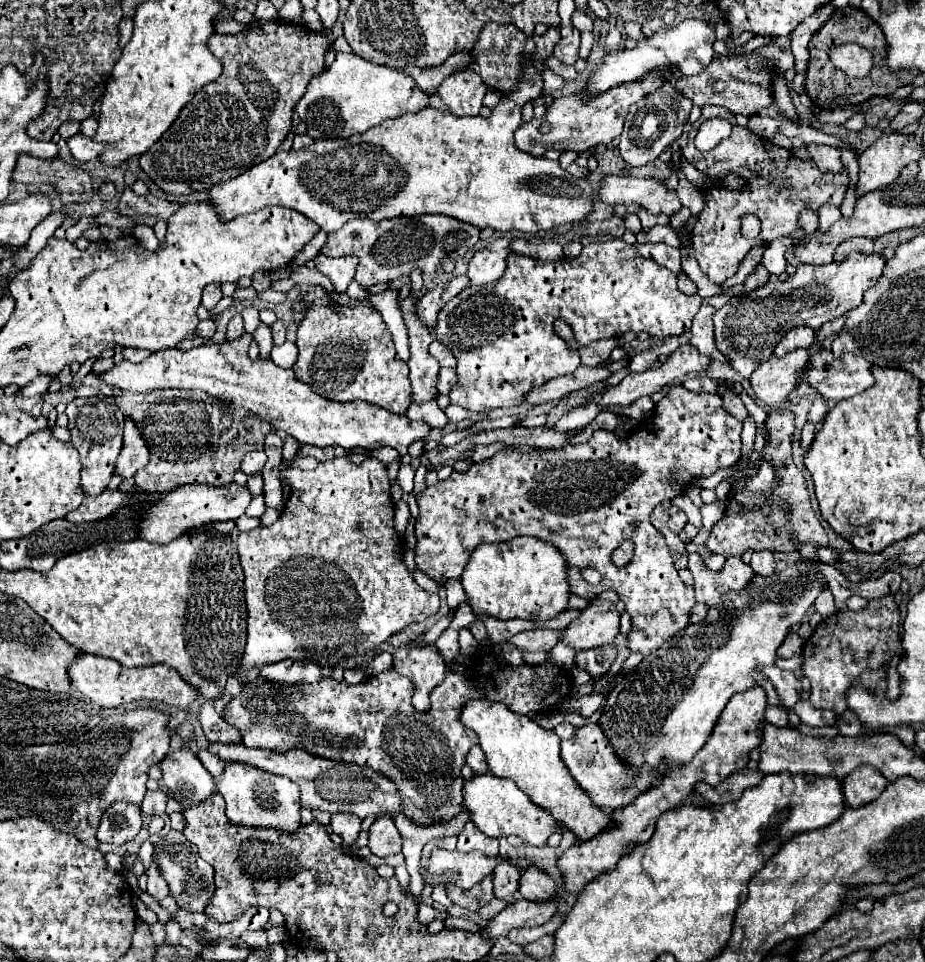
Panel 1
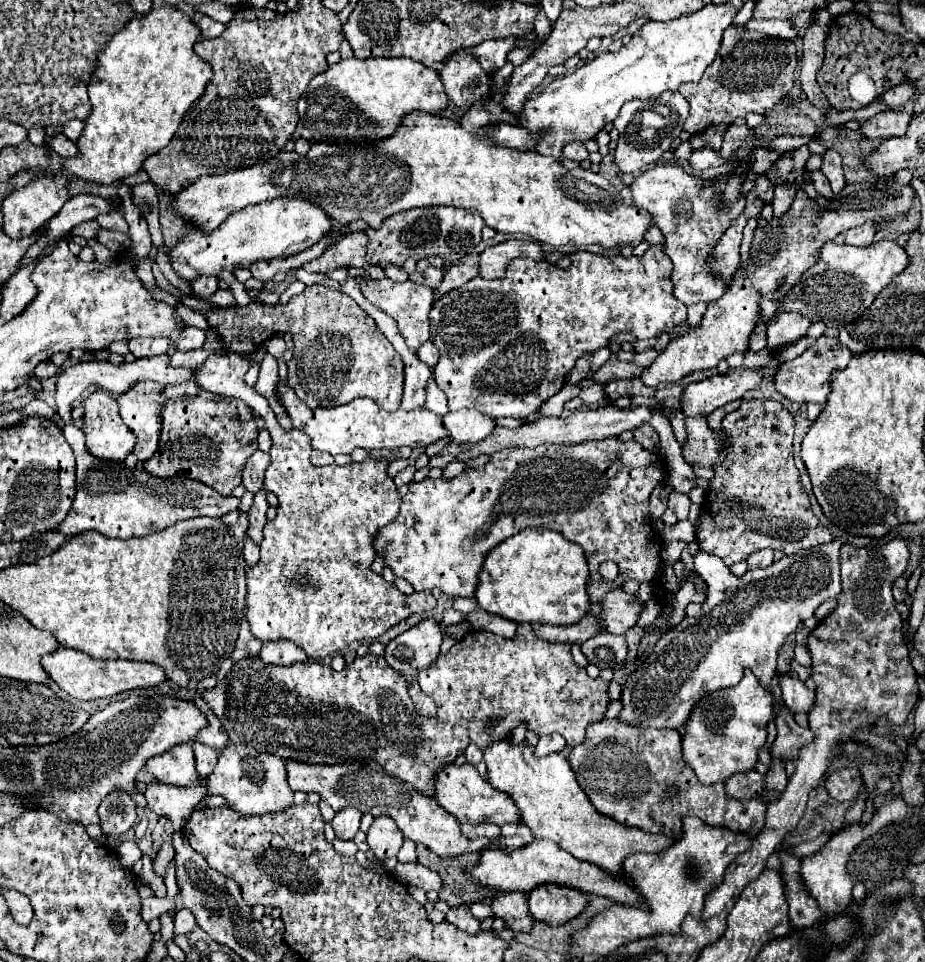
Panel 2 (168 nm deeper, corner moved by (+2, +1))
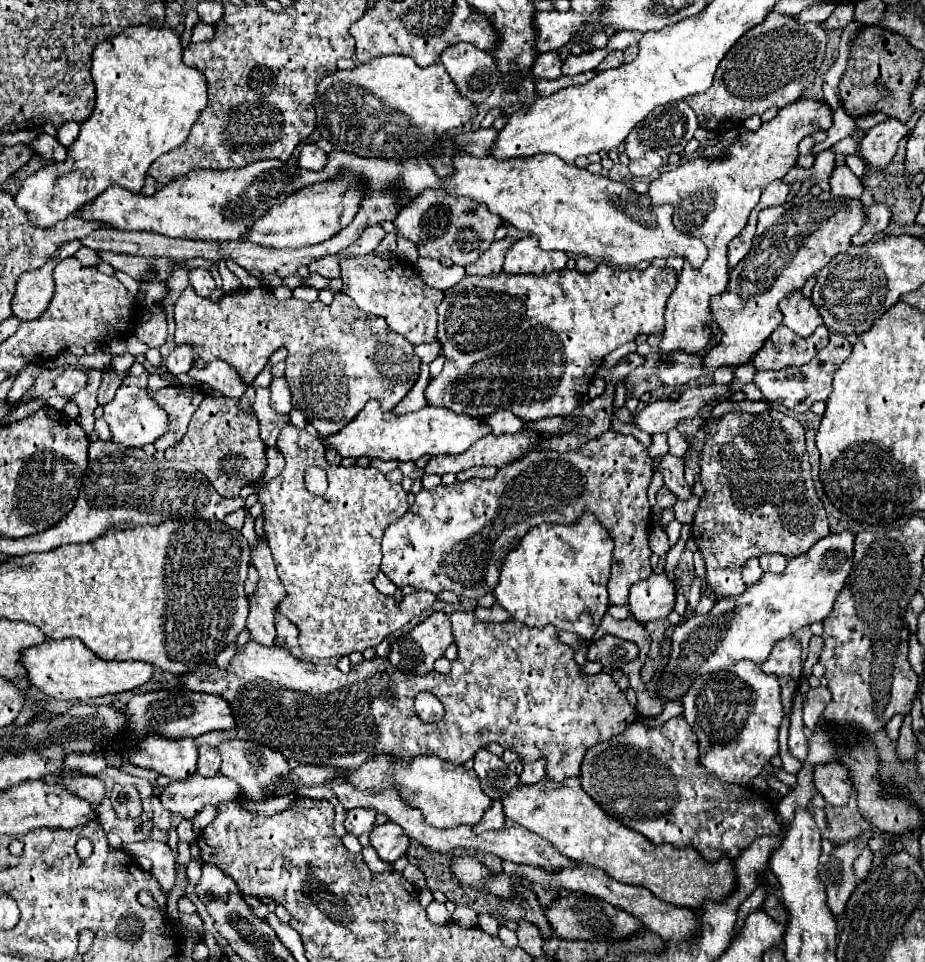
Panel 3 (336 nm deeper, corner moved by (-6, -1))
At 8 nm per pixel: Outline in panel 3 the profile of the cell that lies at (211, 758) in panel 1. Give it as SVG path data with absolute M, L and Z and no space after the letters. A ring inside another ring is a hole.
M200 746L198 748L198 766L196 774L200 776L216 776L220 768L220 754L212 746Z

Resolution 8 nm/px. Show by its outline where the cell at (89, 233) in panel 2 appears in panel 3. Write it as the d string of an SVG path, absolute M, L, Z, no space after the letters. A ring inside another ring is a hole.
M78 240L66 242L64 246L60 246L60 250L38 270L32 272L24 272L18 278L16 284L16 294L12 298L12 310L14 316L18 316L20 320L36 320L50 304L50 298L54 294L54 278L52 272L56 268L56 264L64 258L74 256L74 252L80 248L82 244Z

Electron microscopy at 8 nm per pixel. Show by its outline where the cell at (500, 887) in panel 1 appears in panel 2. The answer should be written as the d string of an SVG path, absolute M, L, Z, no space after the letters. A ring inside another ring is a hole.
M500 892L492 900L492 912L506 920L506 926L516 932L528 932L534 924L524 892Z

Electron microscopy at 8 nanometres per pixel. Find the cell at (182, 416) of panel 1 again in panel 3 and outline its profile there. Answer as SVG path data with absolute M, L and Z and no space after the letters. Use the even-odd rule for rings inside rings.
M206 396L194 412L186 436L166 450L166 458L198 464L218 494L236 498L244 486L258 482L260 474L264 474L264 452L266 444L260 438L256 414L246 400Z

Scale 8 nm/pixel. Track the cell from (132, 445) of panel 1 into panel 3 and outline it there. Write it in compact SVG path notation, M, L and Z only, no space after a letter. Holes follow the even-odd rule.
M166 386L156 392L148 392L148 394L172 416L168 432L160 440L154 442L156 450L164 452L166 448L170 448L172 444L176 444L184 438L192 414L196 412L200 402L204 400L204 392L198 386L188 386L188 388Z

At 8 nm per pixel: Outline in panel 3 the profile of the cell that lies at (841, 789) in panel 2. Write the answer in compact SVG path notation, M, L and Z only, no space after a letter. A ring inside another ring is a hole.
M838 760L830 764L820 764L814 770L814 786L832 806L844 806L852 794L852 782L848 778L848 768Z

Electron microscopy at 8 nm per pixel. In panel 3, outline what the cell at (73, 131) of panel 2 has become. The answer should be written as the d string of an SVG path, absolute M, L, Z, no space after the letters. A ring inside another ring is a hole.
M66 122L62 128L58 128L56 140L58 140L62 146L68 148L68 146L76 140L76 136L78 136L78 128L80 128L78 122Z

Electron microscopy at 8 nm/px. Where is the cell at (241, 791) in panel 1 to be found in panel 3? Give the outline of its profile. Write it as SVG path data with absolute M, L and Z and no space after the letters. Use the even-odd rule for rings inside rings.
M232 738L232 740L228 740L228 742L222 742L222 744L218 746L218 752L220 752L220 758L222 758L220 774L236 780L236 782L244 788L244 794L246 794L248 798L254 798L256 802L262 802L262 798L264 798L262 792L264 792L266 788L272 788L272 786L280 780L280 776L286 776L288 770L290 770L286 758L280 756L280 752L270 750L270 748L266 748L266 746L260 746L260 744L256 744L256 742Z

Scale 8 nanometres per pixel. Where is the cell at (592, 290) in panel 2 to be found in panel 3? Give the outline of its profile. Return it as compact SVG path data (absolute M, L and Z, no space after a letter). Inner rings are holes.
M600 264L592 274L564 268L548 276L506 276L504 272L494 278L464 276L444 294L438 306L438 342L442 344L446 362L442 372L428 382L428 404L470 416L510 410L524 422L546 416L568 416L582 400L582 394L588 392L604 356L638 334L662 332L664 308L676 282L676 272L670 268L648 266L640 272L614 270L606 264Z

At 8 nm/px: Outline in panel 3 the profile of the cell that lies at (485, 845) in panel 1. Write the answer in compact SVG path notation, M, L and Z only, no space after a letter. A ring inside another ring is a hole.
M494 800L492 808L484 812L484 818L472 828L476 834L482 834L484 830L500 830L504 828L504 812L502 812L502 802Z

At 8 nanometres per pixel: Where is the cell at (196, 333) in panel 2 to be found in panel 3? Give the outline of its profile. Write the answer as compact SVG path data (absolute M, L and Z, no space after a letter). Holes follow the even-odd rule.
M176 346L166 356L166 368L176 376L188 372L192 366L192 348L190 346Z

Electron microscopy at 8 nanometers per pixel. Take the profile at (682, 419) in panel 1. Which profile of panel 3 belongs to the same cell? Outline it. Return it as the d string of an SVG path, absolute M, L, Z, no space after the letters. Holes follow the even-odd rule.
M608 430L600 438L586 442L584 446L580 446L580 450L572 450L568 454L556 454L552 450L532 450L524 458L498 468L498 474L494 478L470 478L464 482L458 480L452 486L440 484L436 490L422 490L420 494L416 494L410 510L384 532L384 558L380 570L396 586L414 586L416 590L426 590L436 596L442 590L450 590L456 596L478 600L480 596L496 588L506 554L518 546L520 538L530 528L544 522L572 524L584 510L590 510L598 518L598 522L608 528L616 544L612 578L608 582L610 604L626 606L630 586L652 574L652 552L648 546L648 532L652 530L652 522L646 496L652 474L654 464L646 448L634 436L626 436L616 430Z

